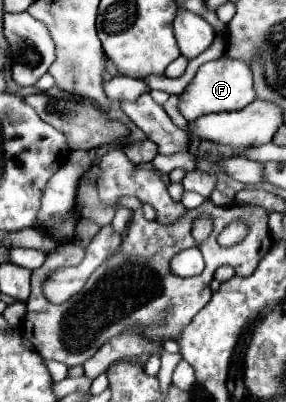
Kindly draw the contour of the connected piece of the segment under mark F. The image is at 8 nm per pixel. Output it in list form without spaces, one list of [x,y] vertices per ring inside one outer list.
[[[219,58],[219,60],[203,64],[197,70],[195,78],[187,84],[187,88],[179,96],[179,112],[183,114],[185,120],[193,120],[205,114],[213,114],[213,112],[243,110],[253,100],[255,100],[255,92],[253,92],[251,68],[247,68],[243,62],[237,62],[237,60]]]

